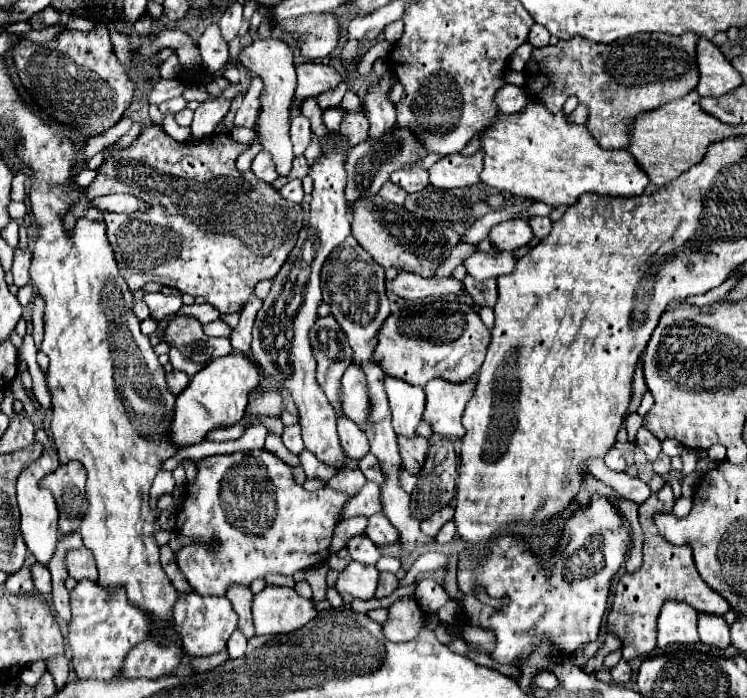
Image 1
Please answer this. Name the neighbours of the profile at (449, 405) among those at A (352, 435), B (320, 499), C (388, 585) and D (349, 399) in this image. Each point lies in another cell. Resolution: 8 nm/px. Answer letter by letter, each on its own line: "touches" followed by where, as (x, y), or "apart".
A: apart
B: apart
C: apart
D: apart

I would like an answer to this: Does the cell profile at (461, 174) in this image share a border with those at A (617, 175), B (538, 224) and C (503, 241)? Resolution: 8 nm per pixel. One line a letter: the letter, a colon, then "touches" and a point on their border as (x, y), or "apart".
A: touches (482, 166)
B: apart
C: apart

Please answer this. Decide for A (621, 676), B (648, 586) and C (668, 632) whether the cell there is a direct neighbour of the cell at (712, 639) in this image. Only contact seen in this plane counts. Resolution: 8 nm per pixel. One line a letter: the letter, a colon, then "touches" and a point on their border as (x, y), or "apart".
A: apart
B: touches (711, 613)
C: touches (697, 627)

